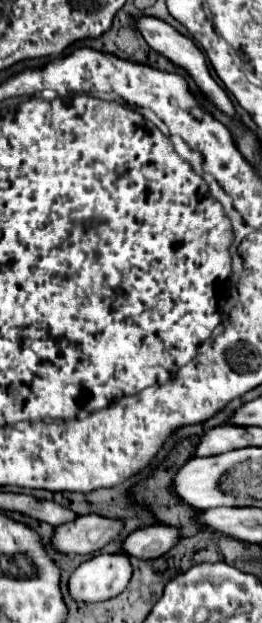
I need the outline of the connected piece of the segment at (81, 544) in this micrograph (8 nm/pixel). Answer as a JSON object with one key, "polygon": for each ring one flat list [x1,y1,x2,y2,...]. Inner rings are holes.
{"polygon":[[98,514,78,516,68,524,56,528,54,548,66,554,92,554,120,536,124,522]]}

